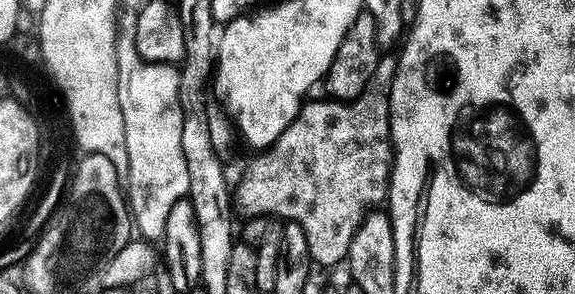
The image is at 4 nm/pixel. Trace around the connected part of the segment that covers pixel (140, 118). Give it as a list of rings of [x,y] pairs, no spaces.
[[[126,24],[118,31],[118,43],[116,44],[116,59],[119,68],[119,100],[120,108],[124,114],[124,136],[127,137],[128,146],[128,178],[124,183],[125,189],[128,191],[129,208],[136,208],[130,212],[136,212],[136,217],[132,219],[132,226],[135,231],[138,230],[143,239],[161,240],[164,237],[164,224],[168,224],[168,212],[172,212],[172,204],[176,204],[176,200],[187,197],[190,192],[188,184],[188,164],[184,164],[184,148],[180,146],[180,132],[184,128],[184,120],[182,119],[182,105],[180,104],[180,80],[178,79],[178,70],[173,65],[165,62],[146,62],[140,56],[140,52],[136,48],[136,40],[134,39],[133,25]]]

